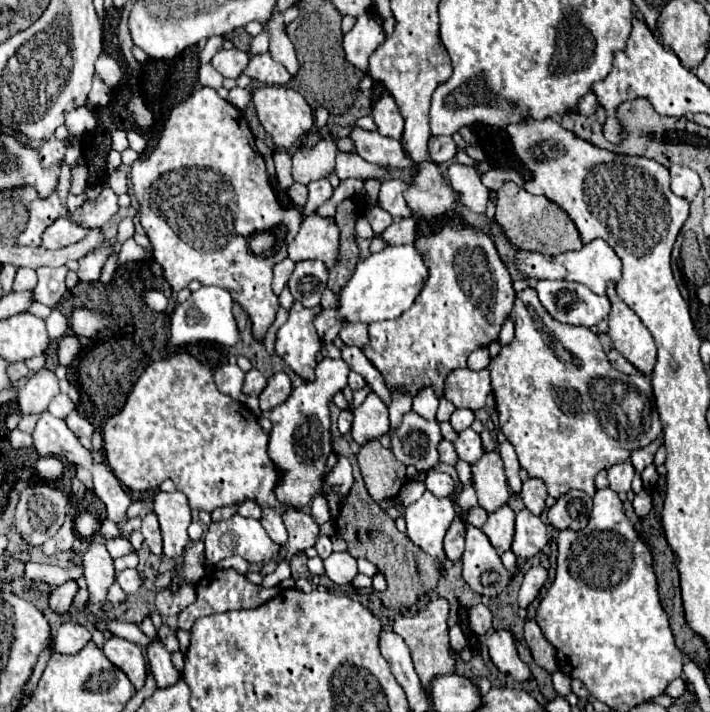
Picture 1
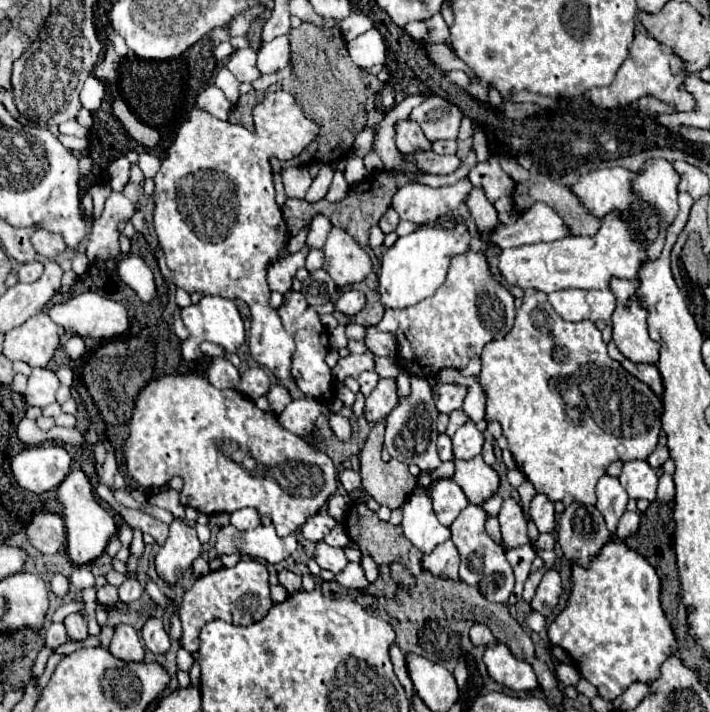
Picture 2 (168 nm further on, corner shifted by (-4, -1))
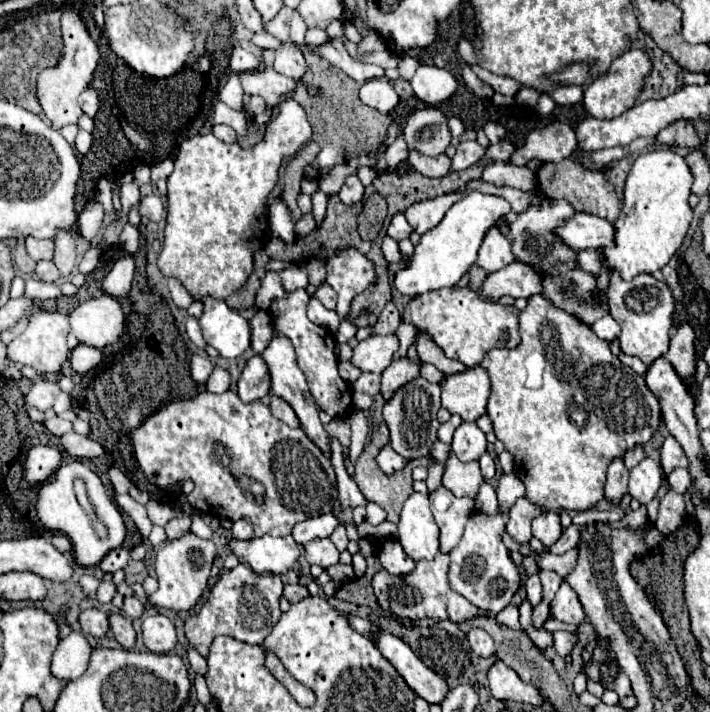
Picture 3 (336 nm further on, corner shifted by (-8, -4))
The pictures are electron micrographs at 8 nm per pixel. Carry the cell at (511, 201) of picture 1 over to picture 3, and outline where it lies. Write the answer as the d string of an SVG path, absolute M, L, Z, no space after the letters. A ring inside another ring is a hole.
M565 158L557 164L553 164L553 162L541 164L541 168L537 170L537 190L541 196L545 196L549 200L567 200L577 212L587 212L587 214L599 216L603 220L615 222L621 212L621 200L615 194L613 186L607 184L605 174L583 168L581 164L577 164L571 158Z

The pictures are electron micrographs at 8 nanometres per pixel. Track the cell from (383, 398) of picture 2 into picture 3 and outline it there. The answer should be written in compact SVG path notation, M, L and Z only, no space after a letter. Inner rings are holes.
M401 358L397 362L391 362L391 366L383 372L381 378L381 396L383 400L391 400L391 396L403 388L403 384L407 384L409 380L419 376L419 366L409 362L407 358Z

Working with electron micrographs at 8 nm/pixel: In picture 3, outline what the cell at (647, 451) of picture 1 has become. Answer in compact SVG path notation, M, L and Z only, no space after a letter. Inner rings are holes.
M667 436L665 438L663 448L661 448L661 460L659 462L661 462L661 468L663 468L665 476L669 476L671 470L677 468L677 466L683 466L683 468L689 466L683 448L679 446L679 442L673 436Z

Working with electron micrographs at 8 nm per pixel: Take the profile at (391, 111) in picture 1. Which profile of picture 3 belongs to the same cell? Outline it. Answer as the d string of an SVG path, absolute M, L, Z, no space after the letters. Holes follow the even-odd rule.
M409 150L409 164L417 172L421 172L421 174L425 174L429 178L439 178L439 176L449 174L451 160L445 154L443 156L437 156L437 158L431 158L431 156L423 156L421 152L411 152Z

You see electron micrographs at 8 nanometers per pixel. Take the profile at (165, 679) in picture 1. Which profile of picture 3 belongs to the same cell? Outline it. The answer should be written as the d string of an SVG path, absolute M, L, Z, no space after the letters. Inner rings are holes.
M147 614L143 618L143 640L155 654L171 652L177 644L173 622L163 614Z

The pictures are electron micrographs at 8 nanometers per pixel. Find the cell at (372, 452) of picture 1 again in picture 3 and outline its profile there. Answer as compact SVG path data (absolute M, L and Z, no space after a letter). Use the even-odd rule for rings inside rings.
M381 422L381 424L377 426L375 436L373 436L371 442L365 446L363 454L359 456L359 460L357 460L357 464L355 464L355 482L357 482L357 486L359 486L361 492L363 492L363 496L365 496L369 502L379 504L379 506L387 512L387 520L397 522L397 520L399 520L399 512L401 512L401 508L403 508L403 502L405 502L407 496L411 496L411 492L413 492L411 470L413 470L415 466L419 466L419 464L425 464L425 466L427 466L427 462L425 462L425 460L409 462L409 464L407 464L405 468L401 468L399 472L387 476L387 474L377 466L377 462L375 462L375 456L379 454L379 450L381 450L385 444L389 444L389 430L387 430L385 422Z

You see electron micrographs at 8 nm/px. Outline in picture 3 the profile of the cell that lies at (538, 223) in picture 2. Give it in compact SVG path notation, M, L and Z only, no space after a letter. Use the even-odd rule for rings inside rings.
M583 212L563 220L563 224L555 228L555 236L573 250L611 246L613 232L615 228L611 222Z

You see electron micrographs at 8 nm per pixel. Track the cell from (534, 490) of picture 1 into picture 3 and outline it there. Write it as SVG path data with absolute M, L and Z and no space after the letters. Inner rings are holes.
M547 512L541 514L533 520L533 536L537 536L543 546L551 546L563 532L563 526L559 522L559 514L557 512Z

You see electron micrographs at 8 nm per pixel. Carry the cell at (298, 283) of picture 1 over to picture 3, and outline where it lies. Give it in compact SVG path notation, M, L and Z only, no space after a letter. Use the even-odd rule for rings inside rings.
M323 282L319 288L317 288L317 292L313 294L325 308L329 308L329 310L333 310L335 308L335 304L337 304L337 296L335 296L335 290L327 284L327 282Z

